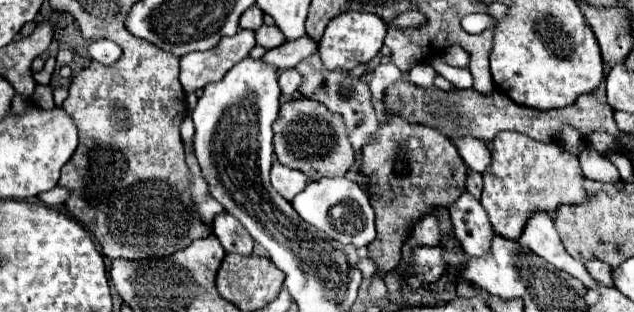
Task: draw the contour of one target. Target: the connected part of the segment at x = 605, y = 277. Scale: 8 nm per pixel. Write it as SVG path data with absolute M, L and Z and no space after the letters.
M591 259L585 263L587 271L601 283L601 285L613 285L611 281L611 267L599 259Z

